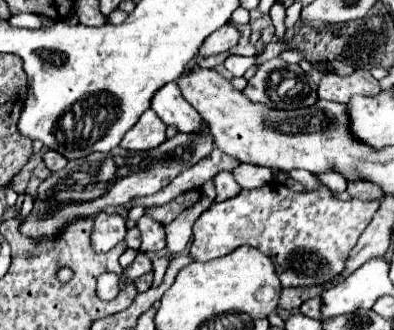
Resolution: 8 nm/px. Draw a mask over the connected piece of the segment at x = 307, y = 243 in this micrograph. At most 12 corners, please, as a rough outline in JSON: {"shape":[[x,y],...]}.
{"shape":[[272,181],[216,203],[190,255],[250,245],[282,287],[326,287],[378,201]]}

